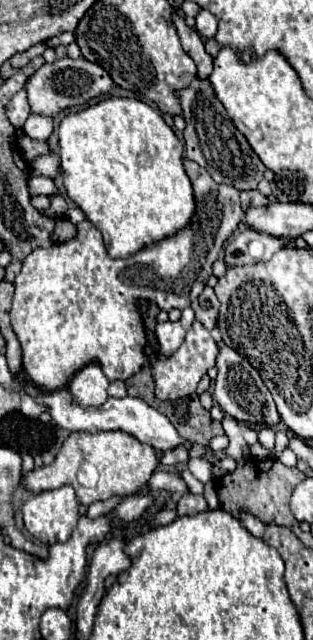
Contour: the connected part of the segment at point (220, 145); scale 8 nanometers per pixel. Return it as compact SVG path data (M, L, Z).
M196 77L186 89L180 91L180 105L182 117L186 121L184 129L186 157L204 167L216 183L226 183L240 191L256 189L258 181L264 177L266 167L260 161L260 157L252 151L244 135L236 129L224 105L216 99L210 81Z

